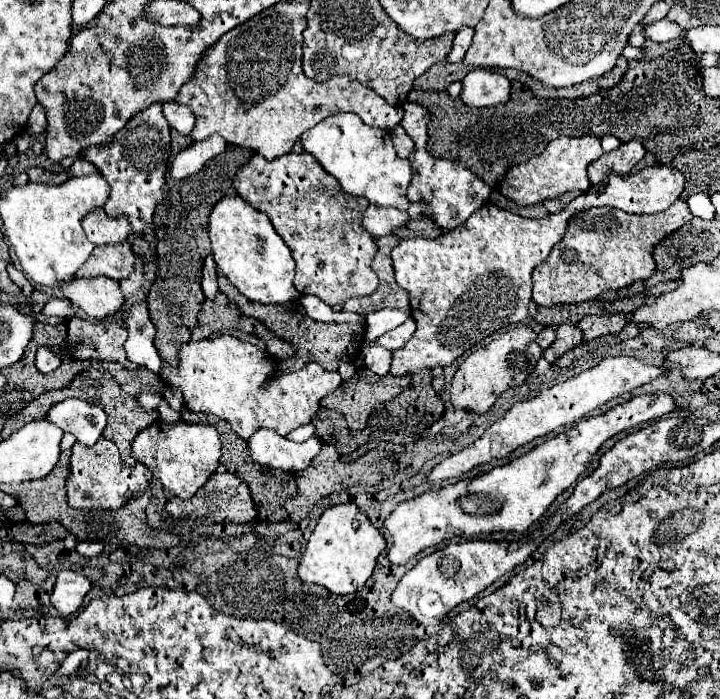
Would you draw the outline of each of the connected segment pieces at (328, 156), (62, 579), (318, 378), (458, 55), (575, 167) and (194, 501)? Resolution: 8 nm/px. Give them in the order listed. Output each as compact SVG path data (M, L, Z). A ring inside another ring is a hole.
M354 113L332 115L312 129L300 135L302 147L310 153L330 175L338 179L342 189L354 197L366 197L372 205L396 207L406 211L410 203L406 201L406 189L412 179L412 169L408 159L400 159L392 145L390 131L374 129Z
M62 569L56 577L56 585L50 595L50 601L60 615L68 617L80 609L84 595L90 591L90 587L92 585L86 575L76 573L72 569Z
M232 335L188 341L178 351L178 365L162 363L160 379L182 391L184 405L194 413L212 413L228 421L234 433L248 439L258 429L274 429L286 437L300 425L310 423L320 407L320 399L332 393L342 377L338 371L326 371L318 363L306 363L298 371L278 373L274 357L256 345L244 343Z
M462 29L462 31L458 31L453 41L453 47L448 54L446 61L449 63L461 62L464 59L464 55L466 55L466 51L470 49L472 35L474 35L474 29Z
M594 135L584 137L558 137L554 139L546 151L526 163L514 165L506 177L496 185L496 189L512 203L516 205L534 205L548 197L559 197L568 191L580 191L587 193L590 189L590 181L586 177L586 167L594 159L602 157L604 151L600 147L600 139Z
M214 473L190 501L172 497L166 503L166 511L172 517L190 517L198 513L198 519L210 519L214 523L250 523L250 521L256 521L258 517L258 509L250 497L248 485L242 479L234 477L232 473Z

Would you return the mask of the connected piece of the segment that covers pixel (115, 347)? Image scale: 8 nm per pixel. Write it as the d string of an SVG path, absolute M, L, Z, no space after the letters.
M74 317L68 321L68 349L74 357L80 359L100 359L100 361L118 361L136 369L138 365L130 363L124 351L126 329L112 321L80 319Z

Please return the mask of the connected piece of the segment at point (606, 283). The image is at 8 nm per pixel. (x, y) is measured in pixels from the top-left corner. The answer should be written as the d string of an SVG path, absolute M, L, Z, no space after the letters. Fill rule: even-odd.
M678 199L670 209L654 215L630 215L614 207L586 209L570 217L568 229L548 259L532 271L532 299L542 307L580 303L594 299L606 289L620 289L648 279L654 269L654 247L678 227L692 221L686 201Z

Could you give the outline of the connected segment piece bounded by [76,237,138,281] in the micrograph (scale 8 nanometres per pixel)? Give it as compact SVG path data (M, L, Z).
M130 237L118 245L102 245L94 249L94 255L82 269L78 269L78 277L96 277L104 275L110 279L126 279L134 271L134 263L138 261L138 253L132 249Z

